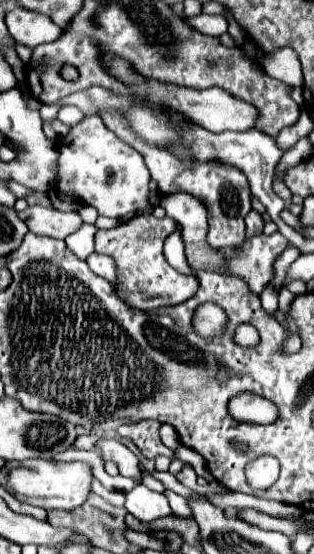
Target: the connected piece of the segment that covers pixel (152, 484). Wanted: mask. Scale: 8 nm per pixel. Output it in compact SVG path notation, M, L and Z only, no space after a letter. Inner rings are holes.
M140 464L140 470L142 470L142 476L144 480L143 485L148 487L150 490L158 492L158 493L163 494L165 492L166 490L165 486L159 480L156 480L154 477L152 477L148 473L148 470L146 470L144 466L142 466L142 464Z

